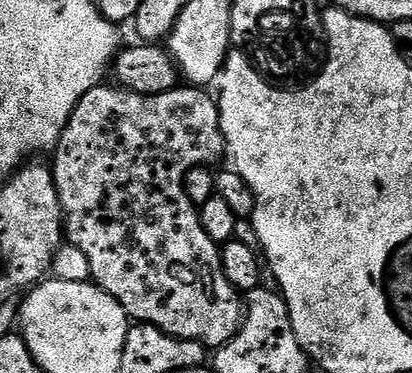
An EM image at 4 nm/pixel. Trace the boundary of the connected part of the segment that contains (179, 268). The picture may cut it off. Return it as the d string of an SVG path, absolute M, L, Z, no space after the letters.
M99 87L88 91L88 95L80 99L76 111L72 111L72 119L68 119L68 127L58 140L57 149L52 153L52 158L54 157L52 172L58 192L58 202L62 205L65 240L71 245L80 247L80 251L84 251L93 284L99 285L105 293L116 298L120 307L124 307L126 316L131 322L154 325L164 330L170 337L200 342L208 349L219 349L230 342L240 329L244 314L243 300L241 294L232 287L224 275L221 248L204 231L199 219L199 208L188 199L185 188L185 177L190 169L196 165L213 166L213 161L220 160L226 153L226 140L222 134L218 102L213 96L209 97L206 94L209 92L202 87L179 87L160 95L140 95L121 87L106 88Z

